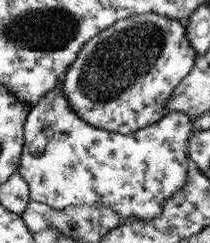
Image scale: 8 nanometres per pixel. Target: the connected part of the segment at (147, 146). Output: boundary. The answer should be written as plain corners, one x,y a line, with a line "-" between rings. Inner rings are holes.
60,80
55,89
45,93
31,107
24,125
25,140
17,173
29,185
30,201
46,204
57,211
71,206
96,206
103,203
118,212
123,224
126,220
150,222
161,213
163,202
170,200
170,197
186,184
186,178
189,176
192,163
188,160
186,149
193,120
181,111
171,111
159,122
134,134
109,132
87,123
71,109

